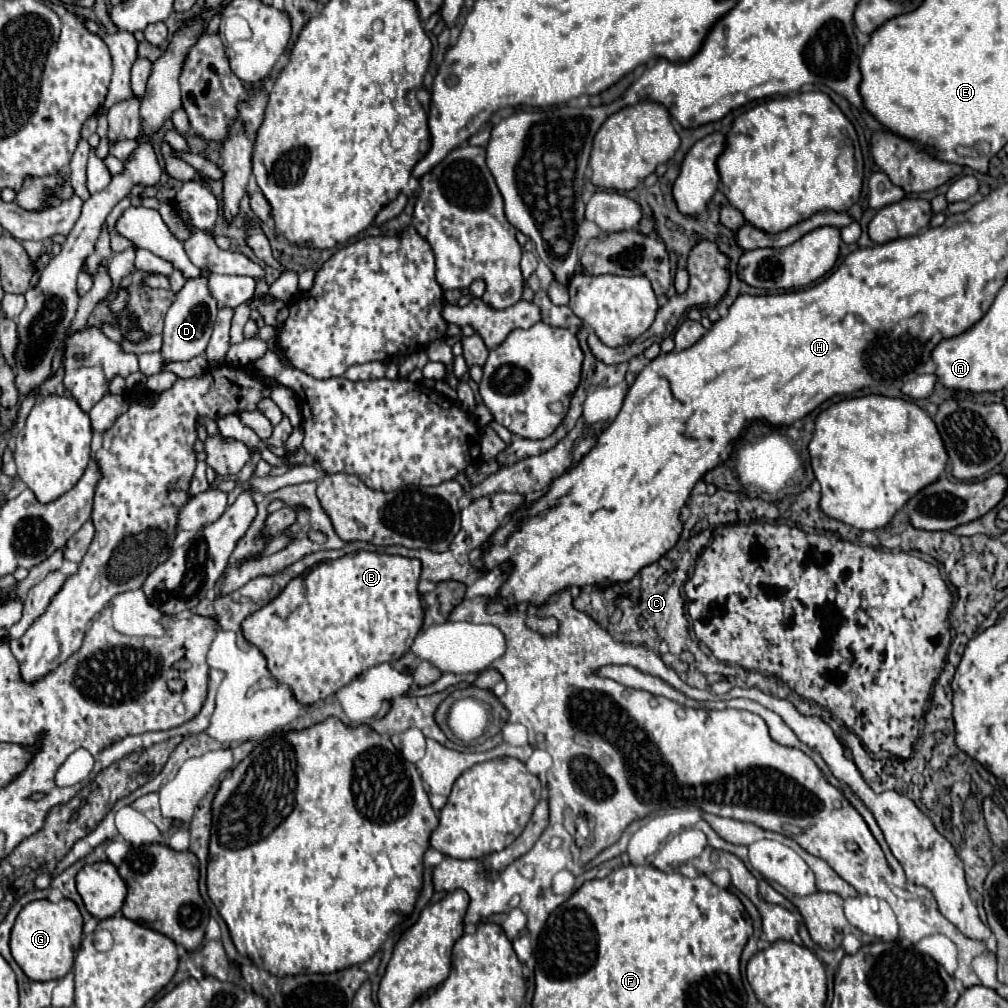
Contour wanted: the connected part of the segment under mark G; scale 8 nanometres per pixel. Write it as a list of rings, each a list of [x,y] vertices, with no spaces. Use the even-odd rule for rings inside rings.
[[[49,899],[27,903],[17,915],[11,931],[11,955],[31,981],[61,979],[73,967],[75,953],[81,945],[81,931],[83,919],[71,899],[61,899],[59,903],[51,903]]]

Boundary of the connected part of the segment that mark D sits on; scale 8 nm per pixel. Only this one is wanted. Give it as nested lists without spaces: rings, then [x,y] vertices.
[[[201,269],[199,277],[187,279],[165,315],[161,353],[167,361],[187,361],[205,353],[217,317],[217,303],[213,303],[213,295],[209,295],[209,273],[209,269]]]

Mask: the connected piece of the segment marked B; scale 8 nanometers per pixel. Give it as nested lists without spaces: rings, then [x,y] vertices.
[[[357,551],[329,563],[319,563],[305,575],[291,579],[273,601],[243,621],[241,631],[243,637],[265,655],[269,673],[279,683],[291,687],[293,697],[299,703],[311,705],[337,693],[357,675],[361,675],[361,671],[367,671],[379,663],[393,663],[405,651],[409,651],[417,631],[421,631],[423,625],[421,595],[417,593],[419,575],[419,559]]]

